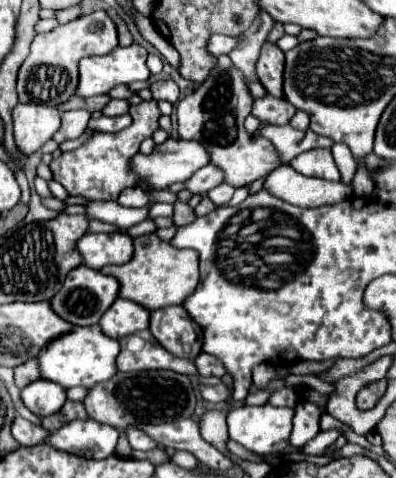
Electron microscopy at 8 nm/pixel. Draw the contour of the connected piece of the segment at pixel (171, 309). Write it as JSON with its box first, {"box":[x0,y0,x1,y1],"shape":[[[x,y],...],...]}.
{"box":[150,306,202,360],"shape":[[[168,306],[150,312],[150,332],[162,348],[186,360],[202,352],[202,330],[182,306]]]}

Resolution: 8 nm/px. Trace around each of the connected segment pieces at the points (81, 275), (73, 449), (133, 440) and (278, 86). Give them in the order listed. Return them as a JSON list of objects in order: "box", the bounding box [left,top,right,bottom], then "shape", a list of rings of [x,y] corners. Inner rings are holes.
[{"box":[50,264,118,326],"shape":[[[80,264],[78,268],[74,268],[72,272],[68,272],[64,286],[54,294],[54,298],[50,300],[52,310],[66,322],[76,324],[76,326],[92,326],[98,324],[100,316],[110,308],[110,304],[118,298],[118,280],[112,276],[104,276],[98,270],[92,270],[84,264]]]},{"box":[44,418,116,458],"shape":[[[92,418],[72,420],[64,424],[58,432],[50,434],[44,440],[44,444],[70,454],[104,458],[104,456],[110,456],[116,448],[116,428],[108,424],[100,424]]]},{"box":[124,426,156,450],"shape":[[[136,426],[126,428],[124,432],[128,434],[130,446],[136,448],[136,450],[148,450],[148,448],[154,448],[154,446],[156,446],[156,442],[154,442],[144,430],[140,430],[140,428],[136,428]]]},{"box":[256,42,284,98],"shape":[[[266,42],[262,52],[260,52],[260,58],[258,58],[258,64],[256,64],[256,70],[258,70],[258,78],[262,82],[262,86],[266,88],[268,94],[272,94],[274,98],[284,98],[284,54],[282,50],[272,44],[272,42]]]}]

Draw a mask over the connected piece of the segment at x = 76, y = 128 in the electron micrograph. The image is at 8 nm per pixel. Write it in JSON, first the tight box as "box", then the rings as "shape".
{"box":[54,110,90,144],"shape":[[[68,110],[62,114],[62,128],[56,132],[54,140],[60,144],[64,140],[78,138],[90,122],[90,114],[86,110]]]}

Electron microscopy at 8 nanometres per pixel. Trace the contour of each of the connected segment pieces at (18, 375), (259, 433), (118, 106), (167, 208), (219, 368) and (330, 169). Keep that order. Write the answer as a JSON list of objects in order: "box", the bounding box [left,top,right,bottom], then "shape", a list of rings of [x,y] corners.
[{"box":[14,358,40,388],"shape":[[[36,358],[20,364],[14,368],[14,382],[18,388],[24,388],[26,384],[34,382],[40,378],[40,372],[38,372],[38,364],[36,364]]]},{"box":[228,404,292,456],"shape":[[[270,404],[264,406],[242,406],[234,408],[228,414],[228,438],[242,444],[244,448],[268,456],[268,454],[280,454],[288,450],[288,436],[292,432],[292,408],[274,408]]]},{"box":[102,100,130,116],"shape":[[[110,100],[104,106],[102,114],[104,116],[122,116],[122,114],[128,114],[128,110],[130,110],[130,102],[128,100]]]},{"box":[146,204,172,220],"shape":[[[152,204],[146,218],[152,220],[156,216],[172,216],[172,204]]]},{"box":[194,352,226,378],"shape":[[[202,352],[202,354],[194,360],[194,364],[196,364],[196,370],[198,370],[198,374],[200,374],[202,378],[208,378],[208,376],[218,376],[218,378],[222,378],[224,372],[226,372],[224,364],[222,364],[216,356],[212,356],[212,354],[208,354],[208,352]]]},{"box":[290,148,340,180],"shape":[[[318,148],[318,150],[308,150],[296,156],[290,166],[304,174],[304,176],[316,176],[316,178],[326,178],[326,180],[340,180],[340,172],[334,164],[334,158],[328,148]]]}]

